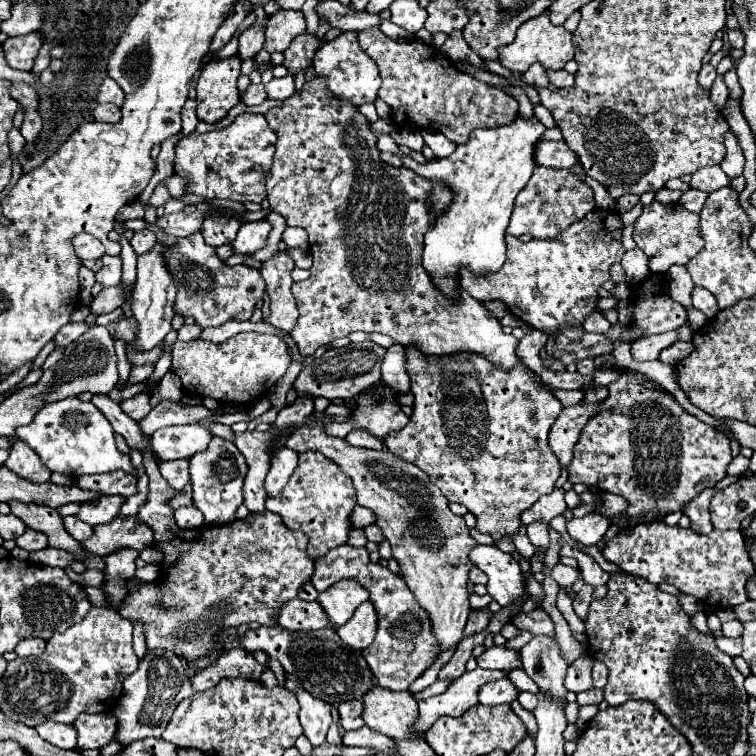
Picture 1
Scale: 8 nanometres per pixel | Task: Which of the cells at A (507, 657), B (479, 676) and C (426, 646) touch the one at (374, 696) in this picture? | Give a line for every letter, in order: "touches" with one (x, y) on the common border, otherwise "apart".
A: apart
B: touches (418, 720)
C: touches (391, 689)

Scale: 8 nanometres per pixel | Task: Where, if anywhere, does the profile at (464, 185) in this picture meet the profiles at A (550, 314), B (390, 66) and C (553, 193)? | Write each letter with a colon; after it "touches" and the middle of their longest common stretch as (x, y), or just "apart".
A: touches (484, 274)
B: touches (487, 128)
C: touches (515, 199)

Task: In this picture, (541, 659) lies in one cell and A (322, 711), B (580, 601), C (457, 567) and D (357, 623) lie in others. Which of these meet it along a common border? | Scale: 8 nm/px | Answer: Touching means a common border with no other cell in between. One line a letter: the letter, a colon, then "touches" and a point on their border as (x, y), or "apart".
A: apart
B: apart
C: apart
D: apart

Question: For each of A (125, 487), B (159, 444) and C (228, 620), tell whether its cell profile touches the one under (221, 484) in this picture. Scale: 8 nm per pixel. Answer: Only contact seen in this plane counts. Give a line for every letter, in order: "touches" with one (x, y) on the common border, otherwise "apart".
A: apart
B: touches (201, 451)
C: touches (220, 524)

